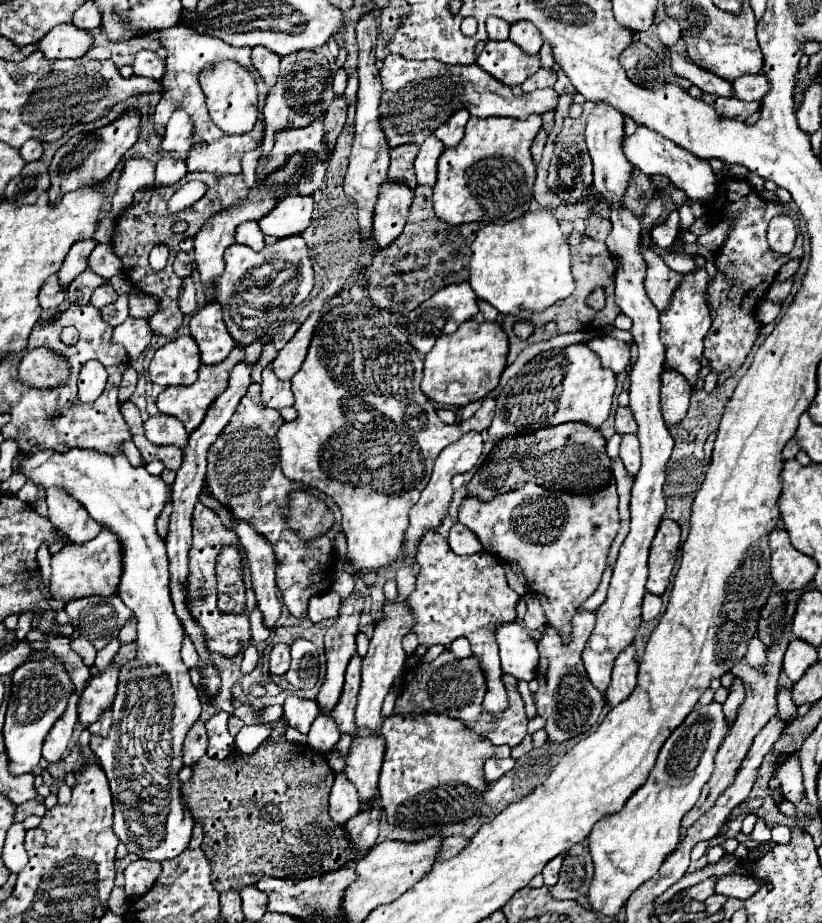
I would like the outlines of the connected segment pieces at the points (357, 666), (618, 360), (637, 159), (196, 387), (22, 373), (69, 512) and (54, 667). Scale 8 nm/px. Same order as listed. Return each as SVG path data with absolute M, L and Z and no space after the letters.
M353 655L353 659L349 661L347 673L345 673L345 687L341 693L341 699L337 703L337 707L329 713L337 725L341 733L355 733L355 705L357 705L357 693L359 693L359 683L361 683L361 657Z
M601 335L587 341L587 345L599 355L601 365L605 369L611 369L615 375L625 371L625 367L629 365L629 345L625 341L617 341L613 337Z
M637 125L633 135L625 135L625 141L621 143L621 149L625 151L625 157L641 169L645 175L665 175L675 183L679 189L687 193L689 199L693 201L709 201L713 193L717 191L717 177L709 167L707 159L699 159L693 153L681 149L667 137L655 133L653 129L647 129L645 125Z
M235 347L229 357L221 363L215 363L215 365L201 365L199 367L199 379L189 385L189 387L167 387L159 397L157 397L157 407L159 407L159 413L165 413L165 415L173 415L177 417L183 425L185 425L185 431L191 433L193 429L197 429L205 417L205 411L207 407L213 403L213 399L227 387L227 379L229 379L229 371L231 367L243 359L243 353L241 353L241 347Z
M45 347L29 351L19 365L19 381L29 387L55 389L55 385L63 385L67 377L69 361Z
M51 487L47 491L47 507L49 507L49 521L67 533L67 539L73 543L87 543L101 533L101 525L97 525L85 507L75 501L65 489Z
M57 655L25 661L21 669L15 669L11 679L13 679L11 683L13 693L7 707L3 737L9 755L9 769L13 775L21 775L39 765L43 741L49 735L49 729L53 729L53 725L57 723L57 717L65 713L65 705L73 695L75 685Z

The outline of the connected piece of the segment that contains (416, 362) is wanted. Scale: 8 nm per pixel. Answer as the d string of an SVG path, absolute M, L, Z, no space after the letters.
M345 303L345 305L337 305L329 311L325 311L321 315L321 321L317 323L317 329L313 333L313 339L311 339L311 345L309 345L309 353L301 365L301 369L297 371L297 375L291 379L291 389L293 389L293 395L295 395L295 411L297 411L297 417L289 423L283 423L277 431L277 441L279 441L279 449L281 449L281 469L283 469L283 475L295 483L301 483L301 485L309 485L309 487L315 487L319 489L321 493L329 495L341 509L343 513L343 519L341 519L341 525L343 525L343 531L347 535L347 555L345 559L337 559L337 569L339 571L345 571L347 567L351 567L353 571L369 571L369 569L381 569L381 567L387 567L387 565L393 565L399 561L399 557L403 555L403 541L405 541L405 531L409 527L409 511L411 507L417 503L419 499L419 493L421 489L427 485L429 477L431 477L431 471L433 471L433 463L439 455L439 451L447 445L451 445L453 441L459 441L465 433L469 431L483 431L491 425L493 421L493 411L495 411L495 399L487 397L483 407L467 421L463 423L455 423L455 425L445 425L437 413L435 413L435 407L431 405L431 401L423 395L419 383L421 383L421 375L423 375L423 361L419 359L417 351L409 345L407 341L407 333L403 329L399 329L397 325L391 323L391 317L383 315L379 309L371 307L369 311L363 311L359 303Z

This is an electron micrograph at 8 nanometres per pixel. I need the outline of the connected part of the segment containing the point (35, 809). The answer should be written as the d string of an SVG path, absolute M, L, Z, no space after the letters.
M25 801L25 803L21 803L21 805L17 805L17 809L15 809L15 821L23 821L25 817L29 817L29 815L43 815L45 813L45 807L43 807L43 803L37 803L37 801Z

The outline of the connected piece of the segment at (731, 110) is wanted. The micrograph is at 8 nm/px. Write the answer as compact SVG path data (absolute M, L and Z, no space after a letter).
M703 93L701 99L709 105L713 105L713 109L717 109L717 113L721 117L729 117L729 119L747 119L751 113L755 113L759 109L757 101L741 101L735 97L719 97L719 95L709 95Z

